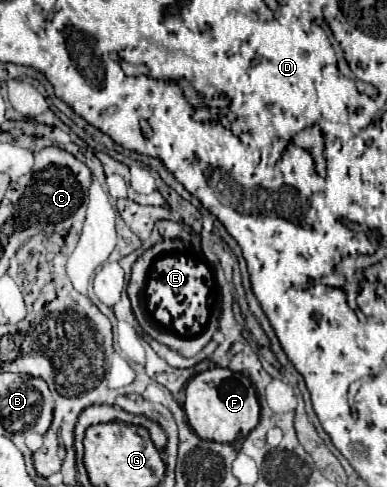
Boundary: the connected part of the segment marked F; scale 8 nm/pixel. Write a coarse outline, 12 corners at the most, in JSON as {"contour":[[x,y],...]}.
{"contour":[[211,367],[183,409],[201,439],[233,443],[259,423],[251,379]]}

